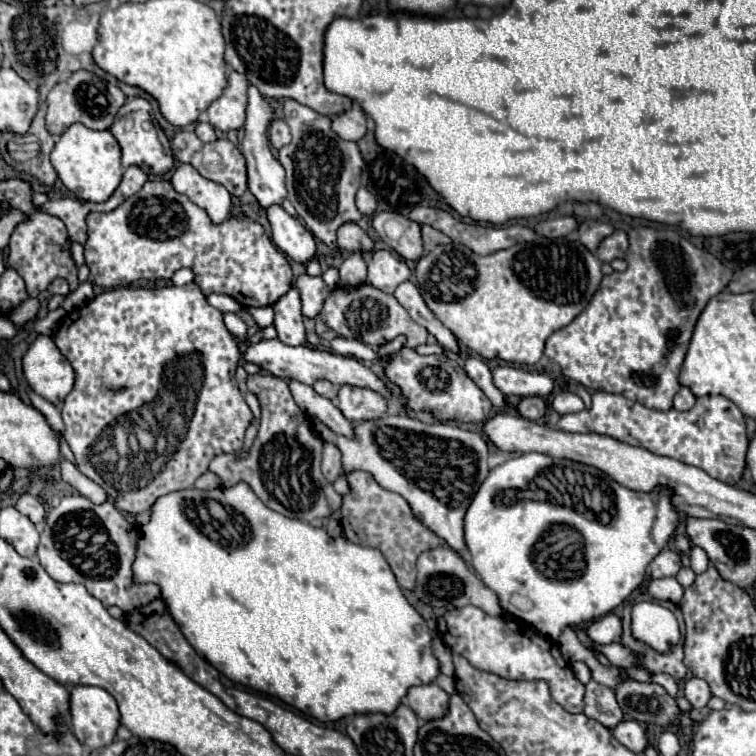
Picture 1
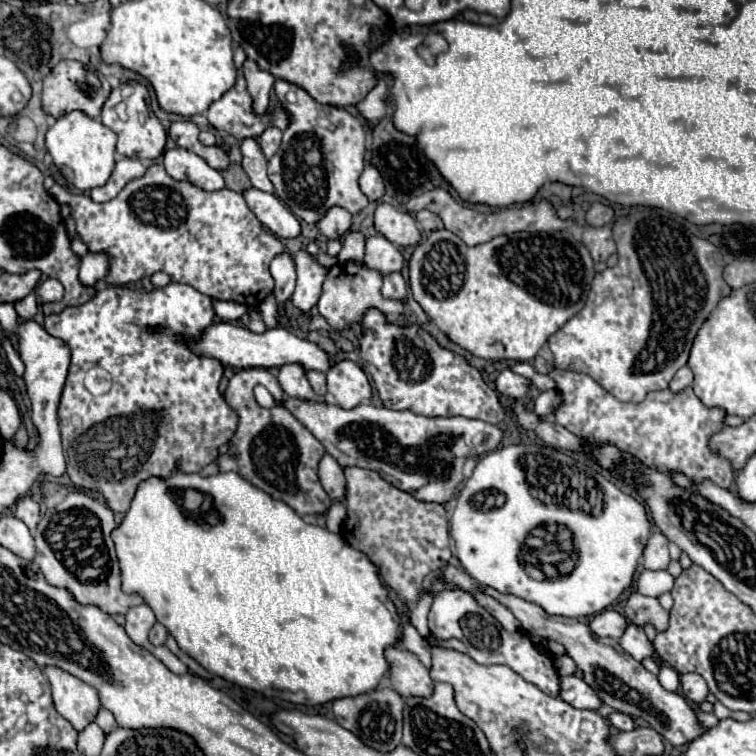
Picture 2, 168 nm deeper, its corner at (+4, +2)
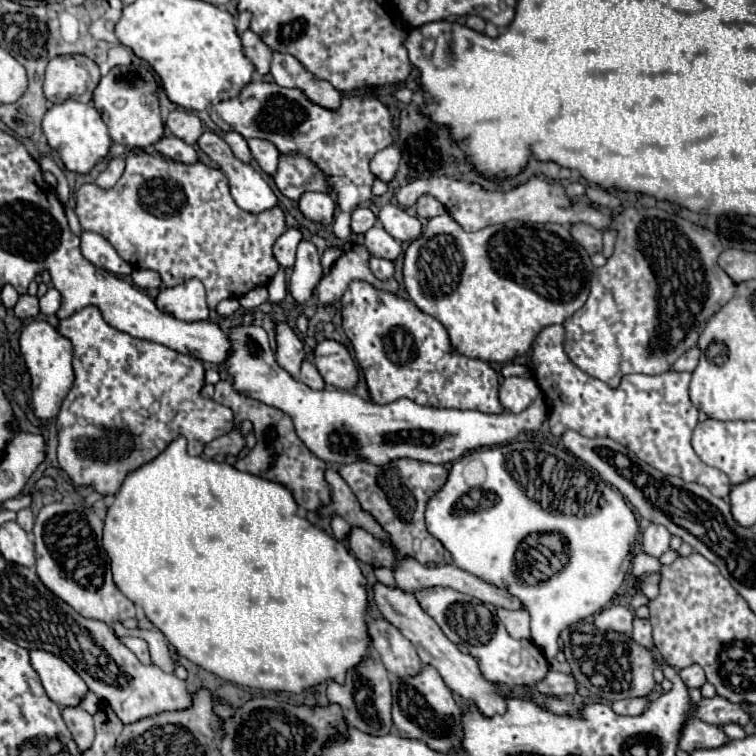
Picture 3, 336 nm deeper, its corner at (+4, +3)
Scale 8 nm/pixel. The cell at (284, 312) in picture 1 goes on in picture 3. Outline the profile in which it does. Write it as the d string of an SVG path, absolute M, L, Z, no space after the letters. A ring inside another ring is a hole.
M287 229L275 241L273 255L275 255L275 259L277 259L281 269L291 269L293 267L293 263L295 263L295 251L297 251L299 241L301 241L301 233L297 229Z

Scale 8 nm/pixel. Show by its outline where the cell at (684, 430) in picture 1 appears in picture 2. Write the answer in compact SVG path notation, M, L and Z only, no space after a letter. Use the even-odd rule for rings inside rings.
M553 368L549 376L555 380L557 392L563 398L561 406L555 412L555 422L569 428L573 434L595 442L609 442L625 452L631 452L643 464L653 466L663 474L681 472L693 484L711 480L721 488L731 488L735 476L729 460L713 456L713 452L707 448L709 436L723 428L725 412L701 404L691 386L681 392L673 392L669 388L655 390L649 392L643 402L631 404L613 398L587 374Z

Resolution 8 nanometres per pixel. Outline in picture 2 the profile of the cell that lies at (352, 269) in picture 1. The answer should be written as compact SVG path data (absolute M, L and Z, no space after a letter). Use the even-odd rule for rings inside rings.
M347 232L343 248L339 252L339 262L363 262L365 254L365 236L363 232Z

